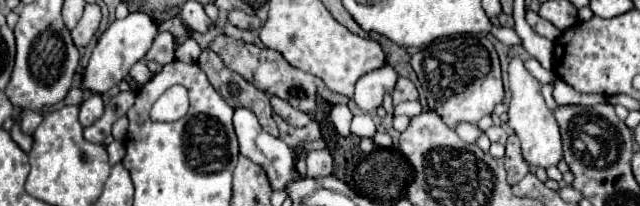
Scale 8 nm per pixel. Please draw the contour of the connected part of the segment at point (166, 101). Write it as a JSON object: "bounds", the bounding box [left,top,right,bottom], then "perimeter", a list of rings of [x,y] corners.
{"bounds":[151,84,189,122],"perimeter":[[[175,84],[159,96],[159,100],[151,108],[153,122],[175,122],[183,118],[189,110],[188,93],[183,86]]]}

